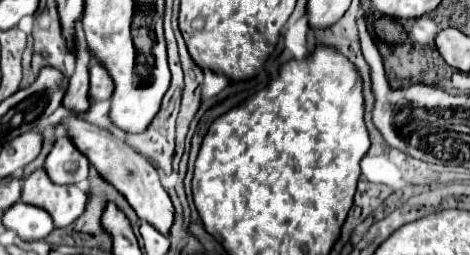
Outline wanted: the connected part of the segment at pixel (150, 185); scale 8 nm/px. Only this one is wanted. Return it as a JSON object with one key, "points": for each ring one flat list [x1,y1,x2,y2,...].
{"points":[[70,117,64,121,68,127,68,135,76,143,76,147,90,159,90,163,98,169,104,179,108,179,118,191,124,191,128,203,134,207,136,215,140,219,146,219,150,225,154,225,162,235,170,235,172,223,174,223,174,205,166,193,166,189,160,183,158,171,146,161,146,157,134,153,130,145,126,145,124,139,116,137,114,133,88,123,80,117]]}

